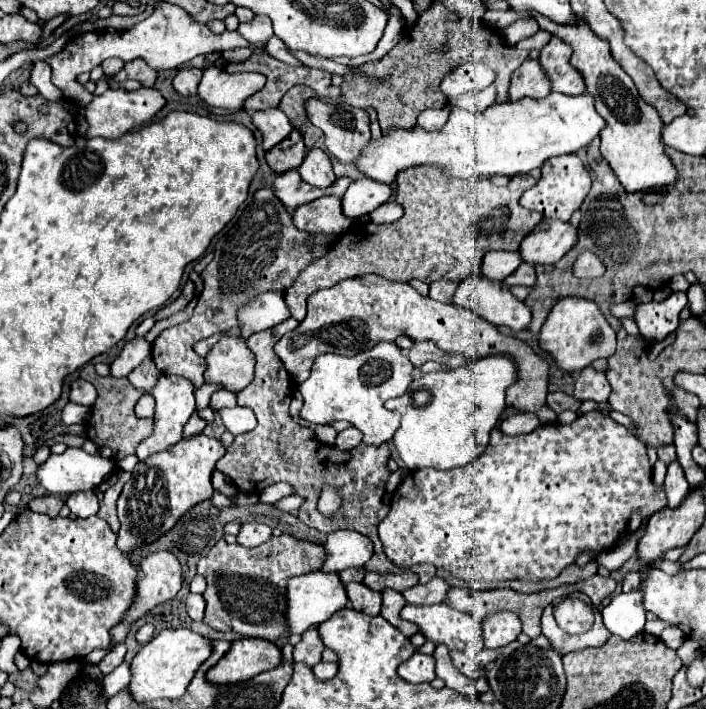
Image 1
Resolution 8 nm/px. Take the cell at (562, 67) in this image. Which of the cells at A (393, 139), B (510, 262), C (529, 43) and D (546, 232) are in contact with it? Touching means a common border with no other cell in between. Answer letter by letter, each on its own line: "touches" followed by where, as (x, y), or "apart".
A: touches (568, 94)
B: apart
C: touches (547, 43)
D: apart

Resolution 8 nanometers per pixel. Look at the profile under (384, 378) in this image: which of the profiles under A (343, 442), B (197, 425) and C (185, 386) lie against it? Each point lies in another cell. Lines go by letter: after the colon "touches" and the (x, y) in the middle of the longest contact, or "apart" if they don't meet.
A: touches (359, 430)
B: apart
C: apart

